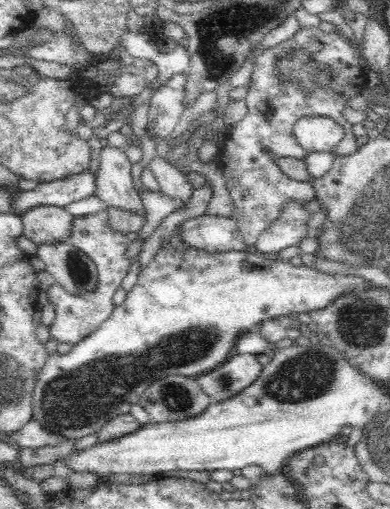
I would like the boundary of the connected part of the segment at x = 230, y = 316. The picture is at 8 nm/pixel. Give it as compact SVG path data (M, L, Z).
M167 246L167 248L160 248L160 252L154 257L154 260L143 267L138 274L136 284L127 292L126 299L121 305L113 309L111 316L104 320L90 335L87 335L83 340L74 344L67 354L53 353L47 358L47 362L43 364L43 368L37 372L35 376L34 392L32 395L32 417L31 420L37 422L49 432L64 436L69 439L77 439L88 434L96 433L100 428L105 426L106 422L113 420L120 414L130 412L130 408L138 403L143 396L145 390L153 384L157 379L162 379L168 374L181 374L183 376L196 377L206 371L210 371L227 360L229 354L234 354L234 344L236 338L245 331L255 331L261 326L264 320L271 320L280 316L287 316L291 313L310 313L311 311L325 308L328 304L334 302L335 297L348 293L349 291L362 291L366 288L373 287L373 284L367 282L362 276L345 276L344 274L327 274L321 272L312 266L293 266L288 261L283 260L267 260L263 256L250 254L247 251L231 250L230 252L215 252L209 253L205 250L197 250L195 248L187 247L183 250L174 250Z

